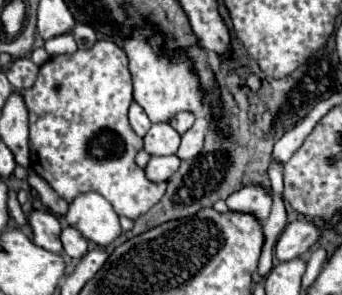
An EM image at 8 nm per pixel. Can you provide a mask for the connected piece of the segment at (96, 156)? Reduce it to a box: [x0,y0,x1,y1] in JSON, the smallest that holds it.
[21,40,167,220]

